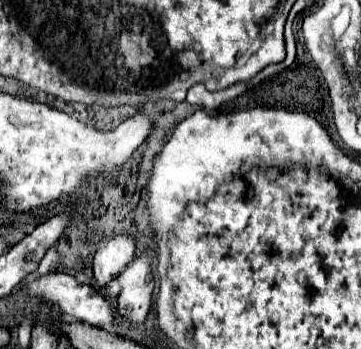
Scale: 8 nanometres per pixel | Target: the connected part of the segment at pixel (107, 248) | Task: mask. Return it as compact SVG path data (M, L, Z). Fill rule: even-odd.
M113 235L109 239L103 239L93 259L95 285L103 289L111 279L115 279L133 259L133 253L135 239L131 235Z

